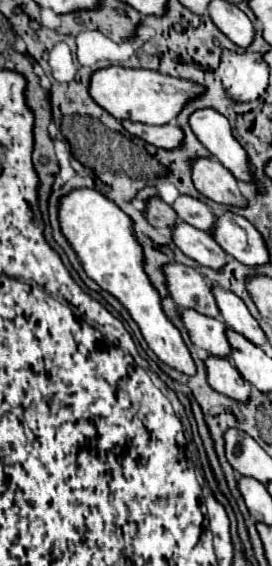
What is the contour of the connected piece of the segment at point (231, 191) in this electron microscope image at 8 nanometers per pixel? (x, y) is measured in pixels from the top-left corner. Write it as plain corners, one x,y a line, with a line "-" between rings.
199,158
193,162
193,184
213,202
235,208
247,206
247,198
241,194
235,176
213,158

